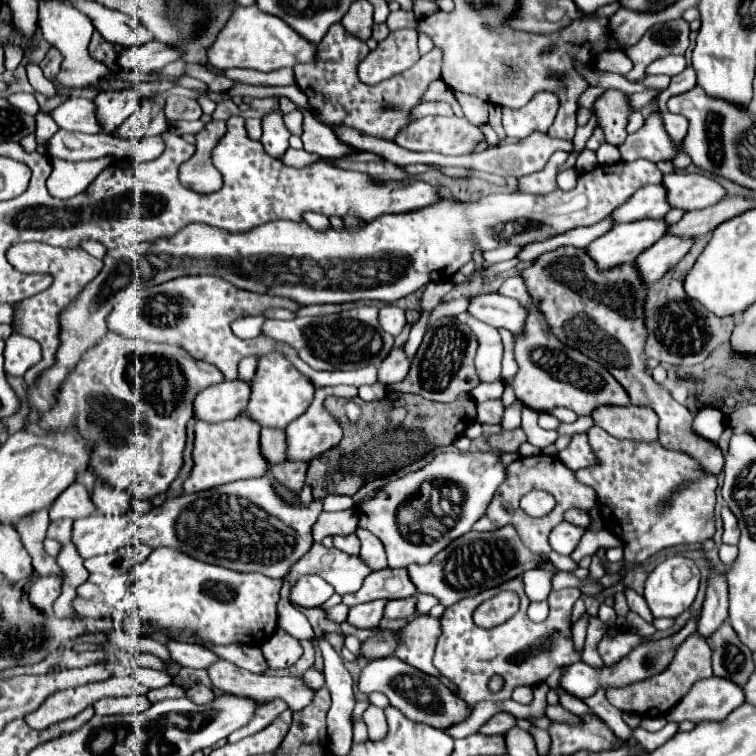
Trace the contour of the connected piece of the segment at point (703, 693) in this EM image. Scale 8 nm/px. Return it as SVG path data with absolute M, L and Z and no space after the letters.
M707 677L691 687L691 691L667 713L667 721L721 721L733 709L745 703L741 687L735 687L731 679Z

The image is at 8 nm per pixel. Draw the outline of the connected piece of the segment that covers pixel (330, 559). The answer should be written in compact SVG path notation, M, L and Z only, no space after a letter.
M313 543L307 555L291 565L285 579L293 587L299 575L319 575L333 585L335 593L345 595L357 591L369 573L371 571L365 567L361 557L351 557L335 547L325 549L321 543Z

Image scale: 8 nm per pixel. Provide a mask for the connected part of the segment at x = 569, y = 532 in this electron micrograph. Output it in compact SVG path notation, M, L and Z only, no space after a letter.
M561 521L549 535L549 543L553 547L553 551L561 553L561 555L571 555L581 539L581 535L585 533L583 527L575 527L567 521Z

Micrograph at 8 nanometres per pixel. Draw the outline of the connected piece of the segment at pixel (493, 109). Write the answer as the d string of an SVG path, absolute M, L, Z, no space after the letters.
M489 104L489 124L497 133L500 140L506 138L506 133L502 125L502 109L498 105Z

